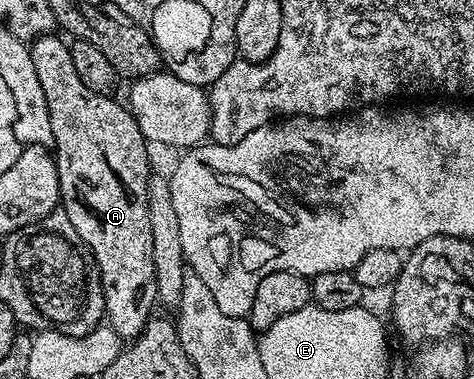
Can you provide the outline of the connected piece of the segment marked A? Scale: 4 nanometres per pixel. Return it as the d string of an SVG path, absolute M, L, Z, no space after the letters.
M56 33L39 35L37 39L31 40L30 46L34 57L34 70L38 73L38 82L42 84L42 94L46 96L46 109L50 109L50 129L52 130L51 146L54 148L54 158L58 169L58 185L60 186L59 206L70 217L70 225L78 229L78 237L82 237L85 248L90 252L96 268L100 271L100 284L104 290L104 314L107 326L113 331L117 331L121 340L135 341L142 333L142 329L153 318L152 306L157 306L158 296L156 293L156 270L154 269L154 236L150 234L150 209L148 208L148 150L150 144L145 139L142 129L138 129L138 121L132 116L123 102L115 103L112 95L94 93L94 89L86 89L86 84L82 77L78 77L78 72L74 69L74 57L72 48L67 42L63 43L59 39L61 36Z

